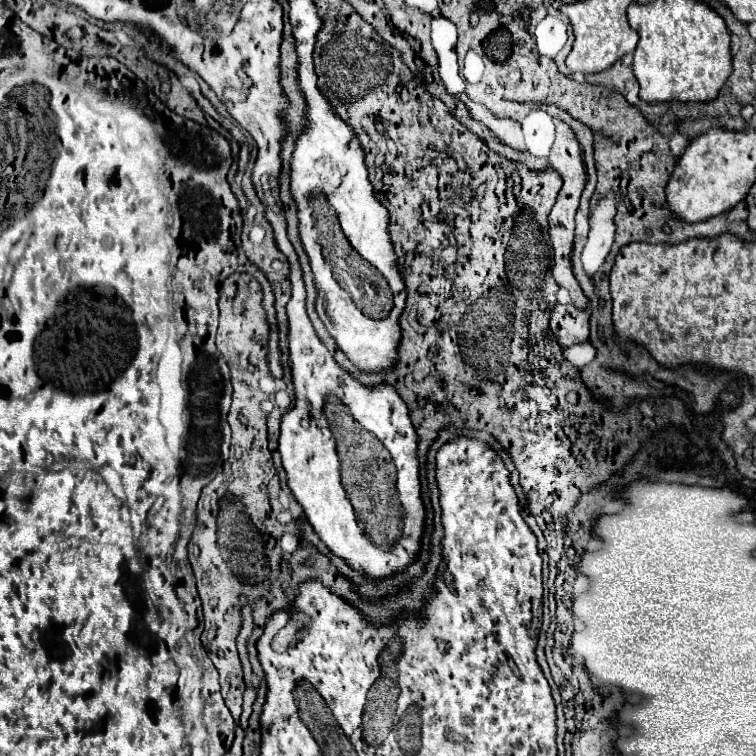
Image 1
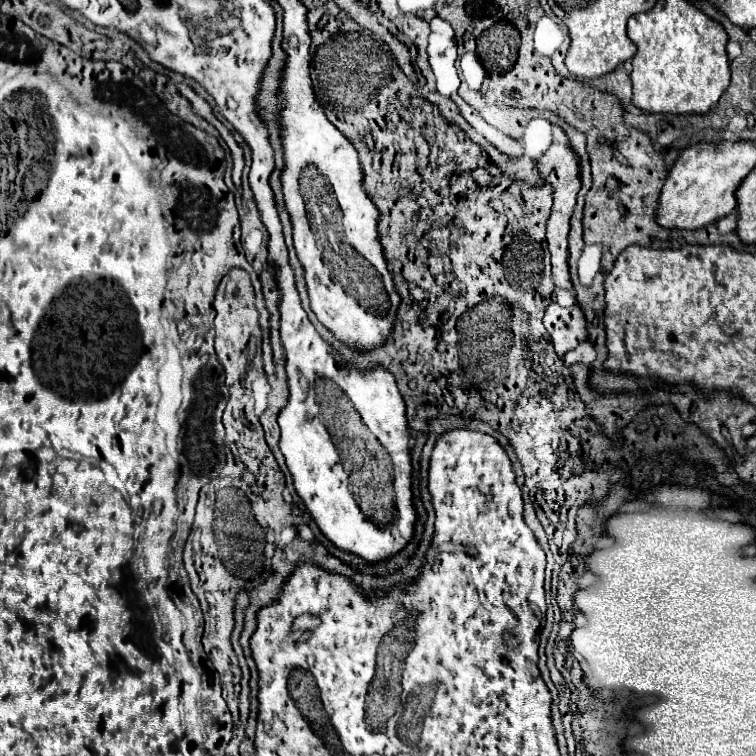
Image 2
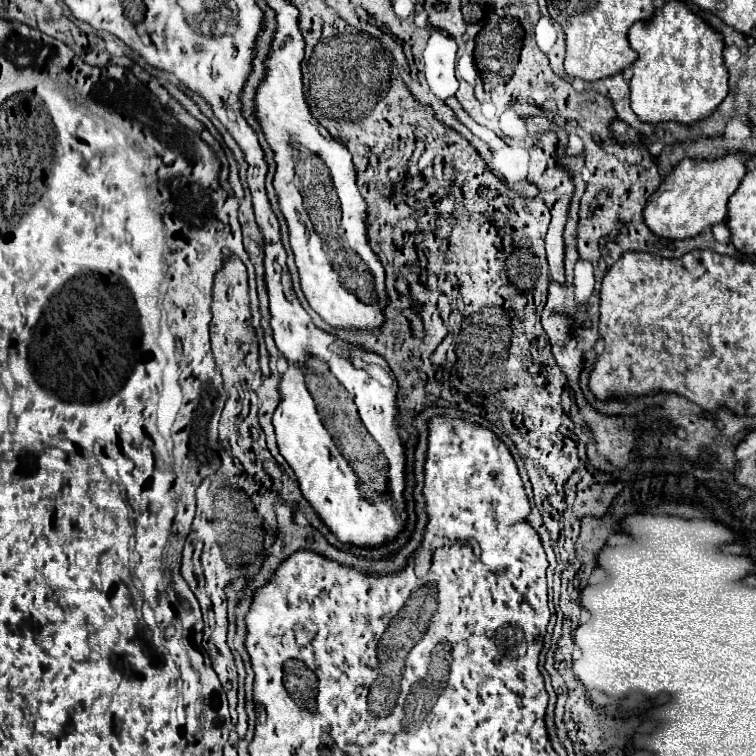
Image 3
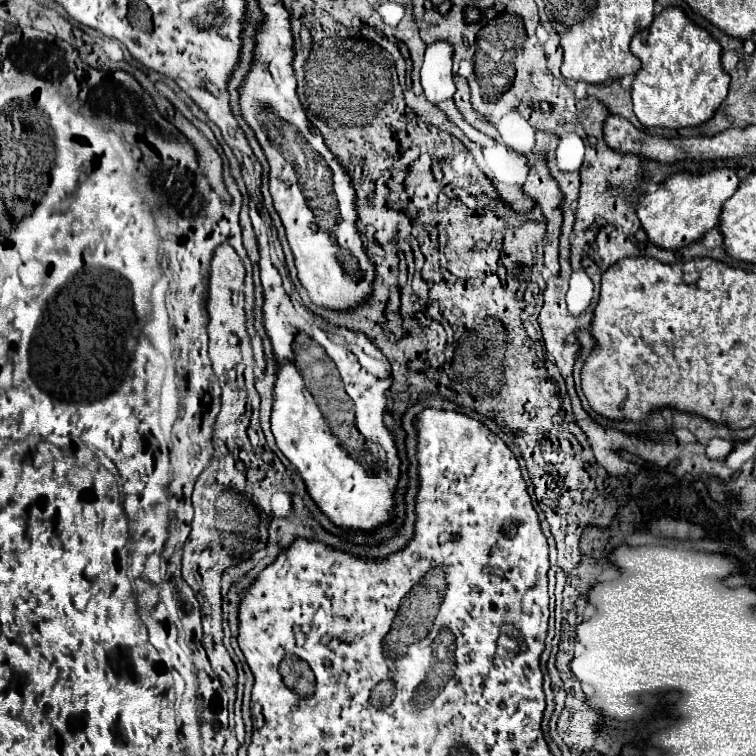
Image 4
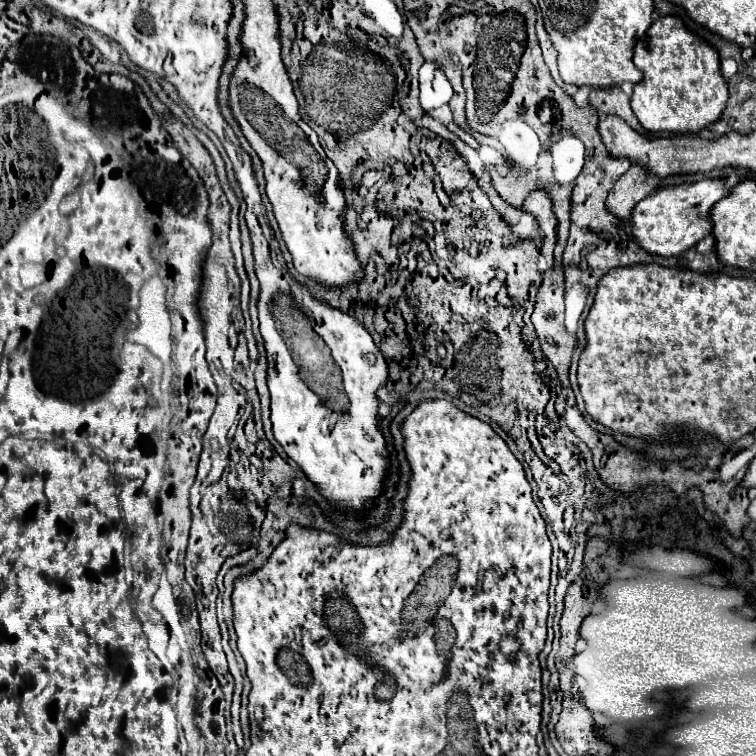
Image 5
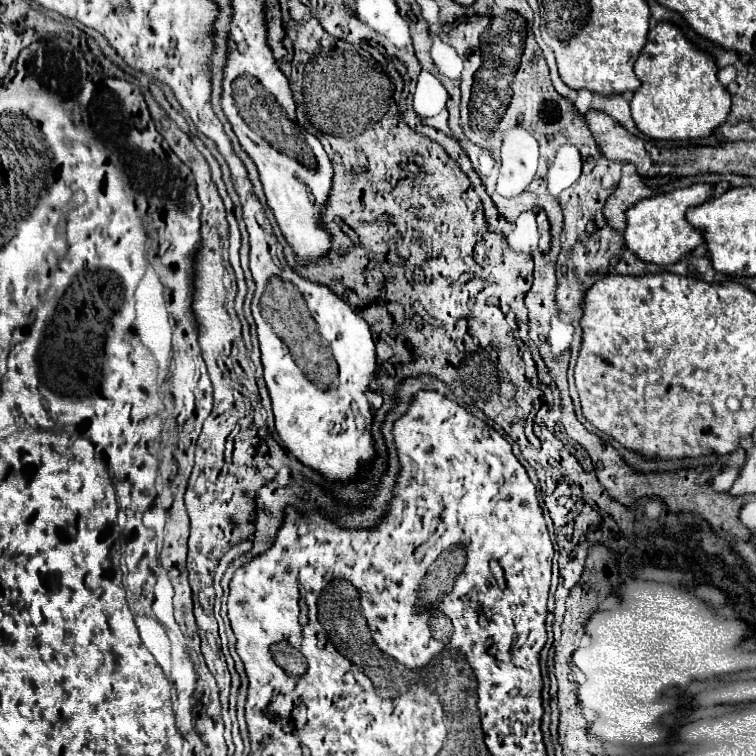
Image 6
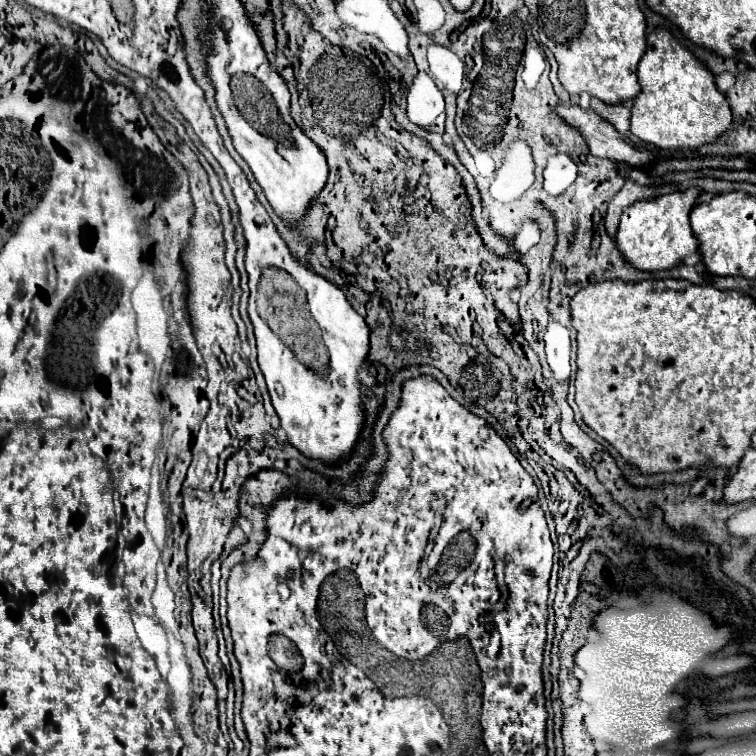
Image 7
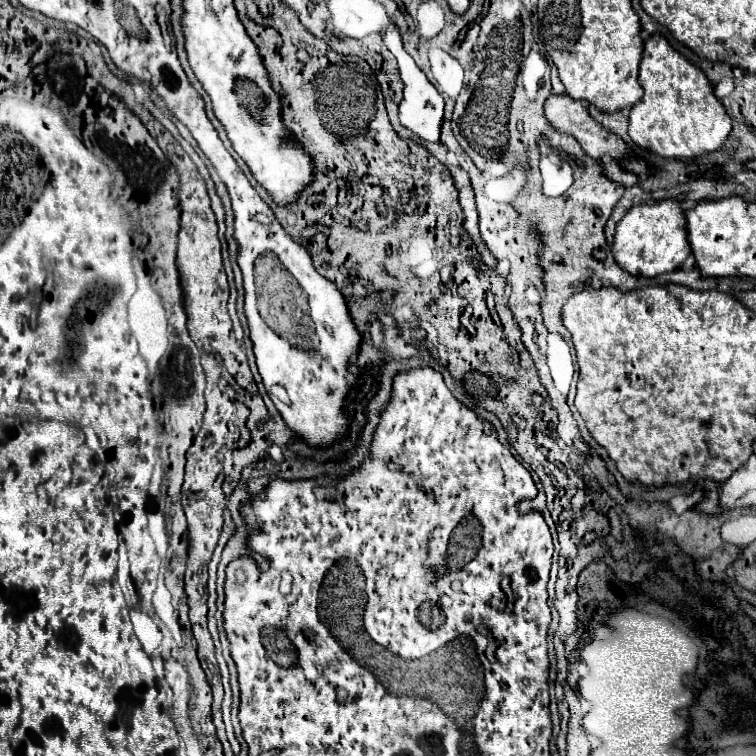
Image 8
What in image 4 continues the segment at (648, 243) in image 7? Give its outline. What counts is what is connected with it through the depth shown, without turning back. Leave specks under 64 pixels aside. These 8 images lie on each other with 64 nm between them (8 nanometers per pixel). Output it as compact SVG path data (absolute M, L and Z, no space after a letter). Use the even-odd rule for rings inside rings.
M712 168L710 172L676 172L666 178L656 192L650 192L638 202L638 218L652 244L676 250L682 244L700 240L708 230L718 226L722 204L738 190L740 178L736 168Z

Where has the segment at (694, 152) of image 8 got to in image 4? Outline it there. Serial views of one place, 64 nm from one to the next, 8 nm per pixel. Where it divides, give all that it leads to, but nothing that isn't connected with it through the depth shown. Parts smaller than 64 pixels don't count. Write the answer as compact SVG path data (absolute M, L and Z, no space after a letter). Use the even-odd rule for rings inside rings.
M664 8L648 28L634 34L630 48L642 64L632 82L634 114L642 126L694 128L708 122L724 102L730 76L720 64L722 48L680 8Z

